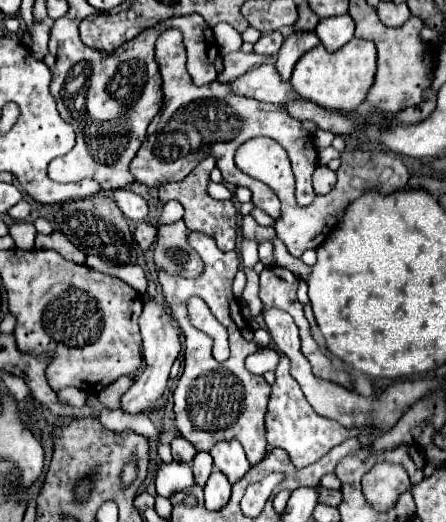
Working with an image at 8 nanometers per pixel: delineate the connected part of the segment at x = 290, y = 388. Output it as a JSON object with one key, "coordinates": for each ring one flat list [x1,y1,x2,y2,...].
{"coordinates":[[280,357,280,365,276,369,276,383,272,385,272,395,270,395,268,413,266,413,266,431,268,431,266,433,268,445,276,445,276,447,286,449,294,467,304,469,304,467,316,463,318,459,322,459,332,447,344,443,346,439,368,437,372,433,372,427,362,427,362,433,358,433,358,429,342,427,340,423,324,419,322,415,318,415,310,407,310,403,304,399,304,393,300,391,300,385,290,375,288,359]]}

